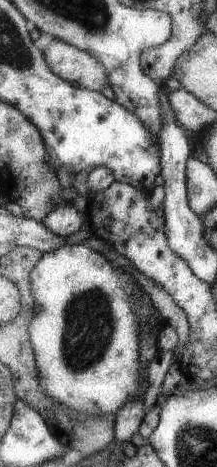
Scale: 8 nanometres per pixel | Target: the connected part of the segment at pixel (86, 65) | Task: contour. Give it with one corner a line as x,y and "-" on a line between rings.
54,38
50,46
45,50
45,58
48,66
51,66
51,69
57,75
60,75
68,82
77,82
82,87
98,92
102,92
109,85
107,68
89,52
68,44
66,41

